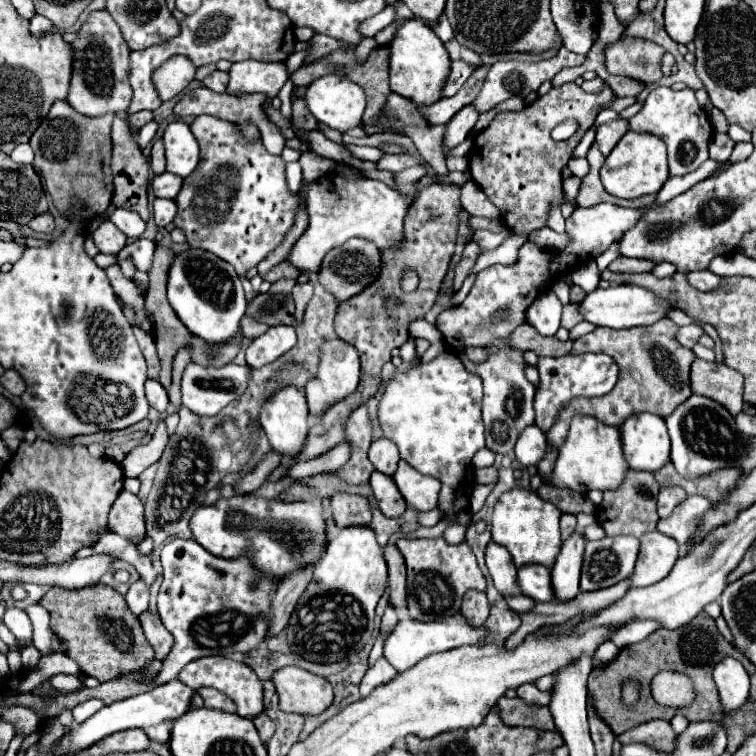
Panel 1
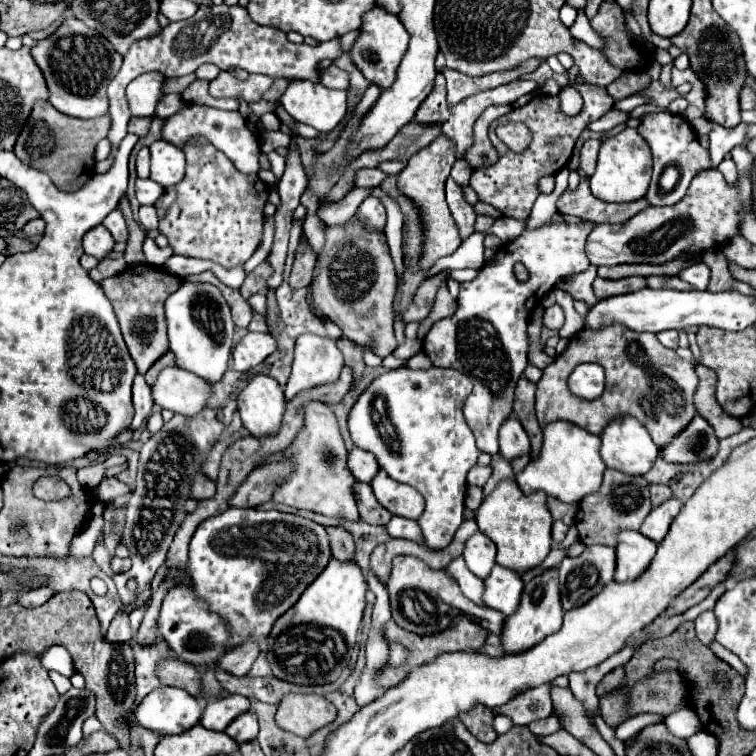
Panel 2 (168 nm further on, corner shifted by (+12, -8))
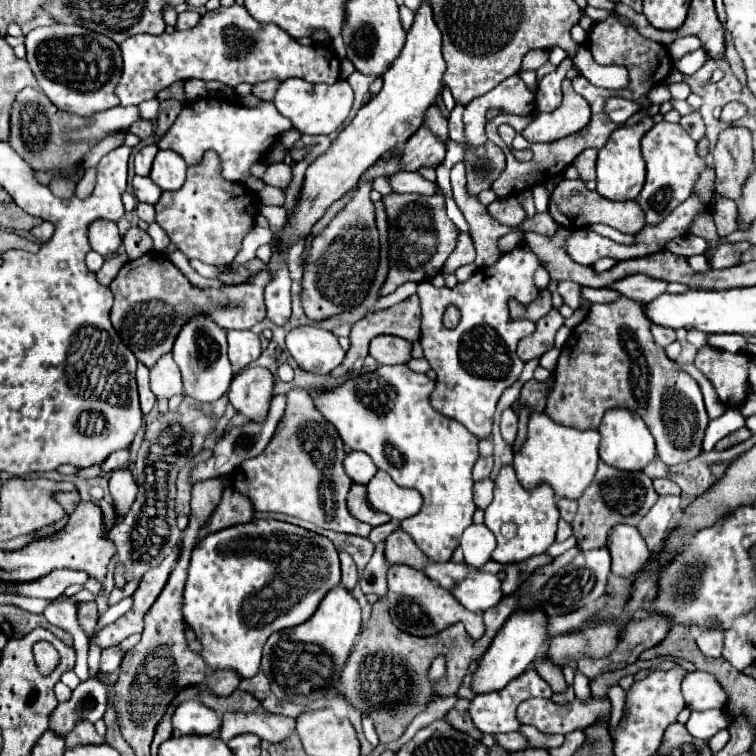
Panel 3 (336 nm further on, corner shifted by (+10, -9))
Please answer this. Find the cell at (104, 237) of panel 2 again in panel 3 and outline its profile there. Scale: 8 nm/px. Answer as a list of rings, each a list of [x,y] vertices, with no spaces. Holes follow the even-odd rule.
[[[98,219],[88,229],[88,241],[90,241],[90,247],[96,253],[108,257],[108,255],[114,255],[116,253],[116,249],[122,243],[122,237],[120,237],[118,227],[116,227],[114,221]]]

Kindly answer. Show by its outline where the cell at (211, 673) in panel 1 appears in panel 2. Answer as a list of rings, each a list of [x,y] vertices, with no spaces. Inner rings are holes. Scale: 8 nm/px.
[[[252,710],[242,712],[240,716],[236,716],[232,720],[232,724],[228,724],[226,734],[232,736],[238,744],[242,744],[244,740],[254,740],[258,734],[258,720],[256,714]]]

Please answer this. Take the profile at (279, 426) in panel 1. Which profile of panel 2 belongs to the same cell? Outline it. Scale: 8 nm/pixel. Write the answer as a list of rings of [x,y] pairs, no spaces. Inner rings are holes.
[[[254,376],[238,396],[238,412],[244,428],[254,438],[278,434],[286,412],[282,386],[270,376]]]

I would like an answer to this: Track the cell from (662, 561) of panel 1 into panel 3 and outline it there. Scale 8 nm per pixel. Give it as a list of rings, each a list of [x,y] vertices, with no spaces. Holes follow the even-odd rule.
[[[614,525],[610,529],[608,551],[612,555],[612,573],[624,577],[636,573],[650,555],[642,535],[632,525]]]

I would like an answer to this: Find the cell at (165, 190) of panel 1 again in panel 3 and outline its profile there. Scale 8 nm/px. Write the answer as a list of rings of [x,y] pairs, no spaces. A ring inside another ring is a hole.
[[[136,175],[134,181],[132,181],[132,185],[134,185],[136,199],[142,201],[142,203],[154,205],[160,199],[160,195],[162,195],[162,189],[158,189],[158,185],[154,185],[154,181],[150,181],[150,177]]]

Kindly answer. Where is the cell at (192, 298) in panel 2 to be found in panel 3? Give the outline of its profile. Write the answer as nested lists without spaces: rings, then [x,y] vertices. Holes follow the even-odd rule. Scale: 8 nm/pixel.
[[[206,315],[192,317],[182,327],[180,335],[176,337],[172,353],[174,353],[174,361],[182,371],[182,383],[184,383],[186,395],[194,397],[200,403],[214,403],[228,391],[234,371],[228,361],[226,347],[228,347],[226,331],[218,329],[218,325],[214,325],[214,321],[210,321],[210,317]]]

